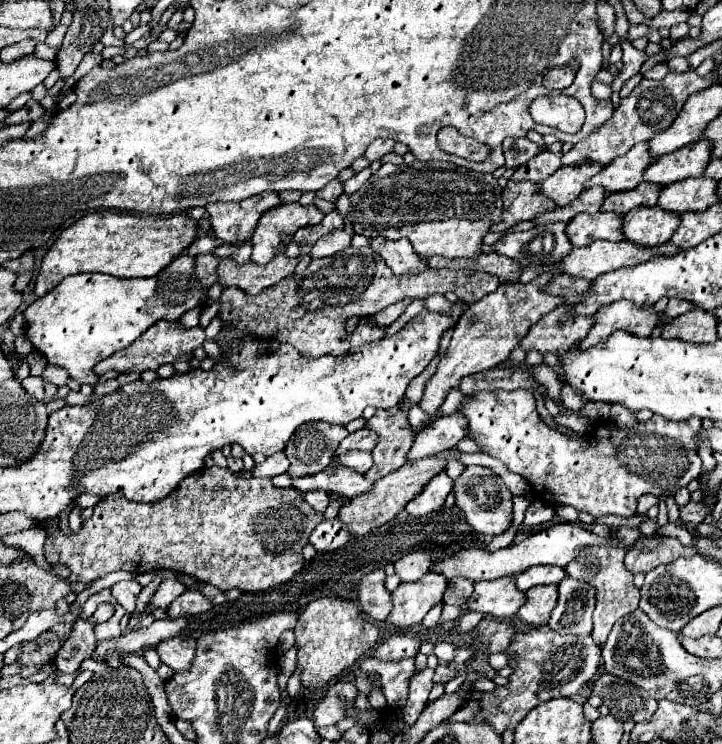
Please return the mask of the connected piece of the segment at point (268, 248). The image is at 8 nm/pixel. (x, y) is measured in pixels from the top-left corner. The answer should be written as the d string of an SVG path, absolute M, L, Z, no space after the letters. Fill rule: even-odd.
M280 203L280 207L274 207L272 211L266 211L260 217L260 223L256 225L256 231L252 235L252 261L256 263L268 263L278 249L284 249L284 243L280 241L280 233L294 235L296 229L306 225L316 225L324 219L324 213L312 203L312 205L300 205L300 203Z

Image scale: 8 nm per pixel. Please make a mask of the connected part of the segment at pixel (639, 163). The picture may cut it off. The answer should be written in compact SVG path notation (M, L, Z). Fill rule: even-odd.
M636 143L636 147L632 147L626 155L614 159L598 175L588 179L584 187L590 189L594 185L600 185L608 193L630 191L644 181L644 171L650 163L652 163L652 153L648 151L648 143Z

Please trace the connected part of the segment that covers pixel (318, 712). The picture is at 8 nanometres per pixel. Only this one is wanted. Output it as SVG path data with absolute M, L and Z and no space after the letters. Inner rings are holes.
M338 681L330 685L326 695L314 707L314 713L312 713L314 727L328 727L344 719L344 709L354 703L356 693L358 689L352 683Z

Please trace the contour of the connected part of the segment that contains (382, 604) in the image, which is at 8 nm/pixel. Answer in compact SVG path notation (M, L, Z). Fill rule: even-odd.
M378 569L364 575L358 585L360 609L376 621L384 621L386 615L392 611L392 599L384 587L384 577L384 571Z

